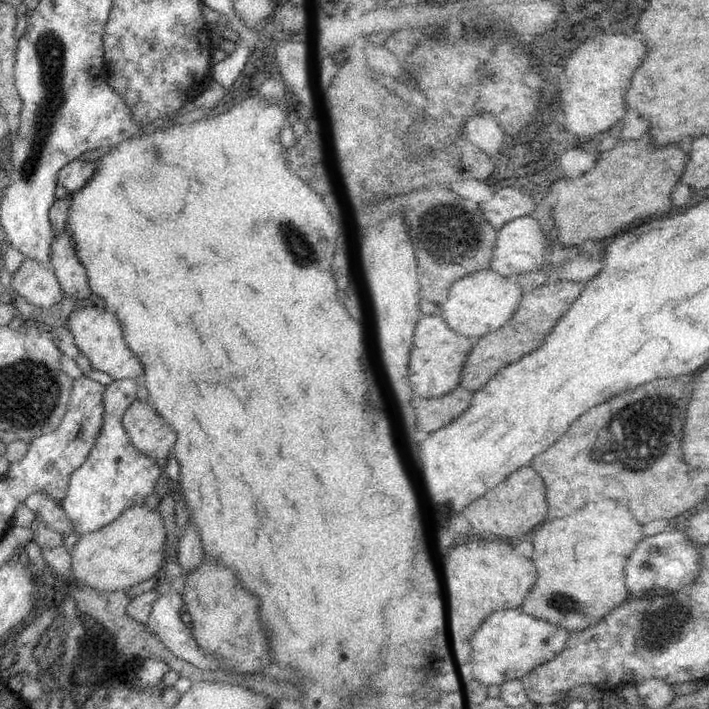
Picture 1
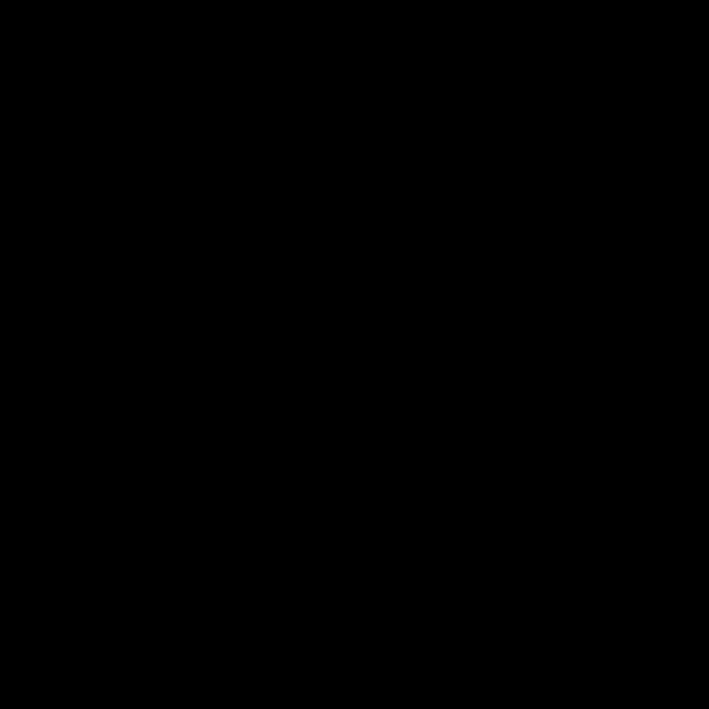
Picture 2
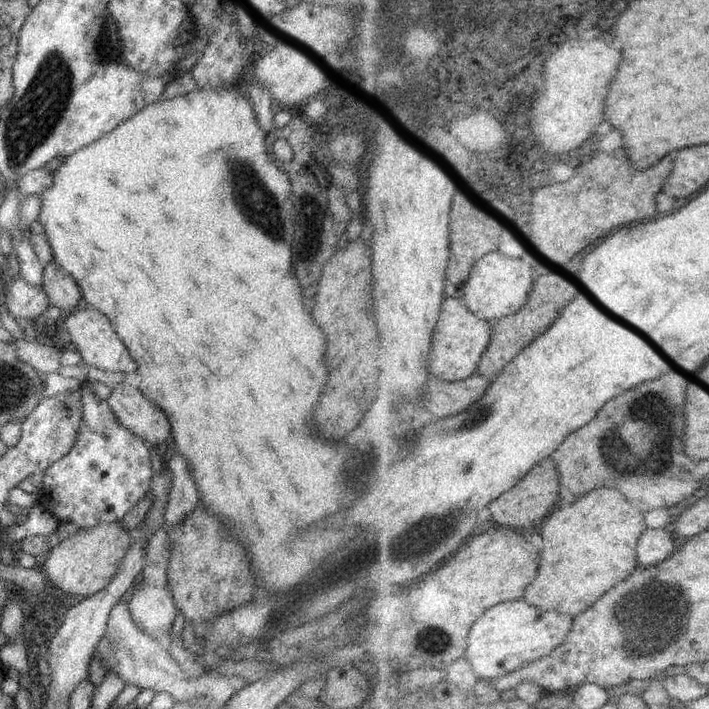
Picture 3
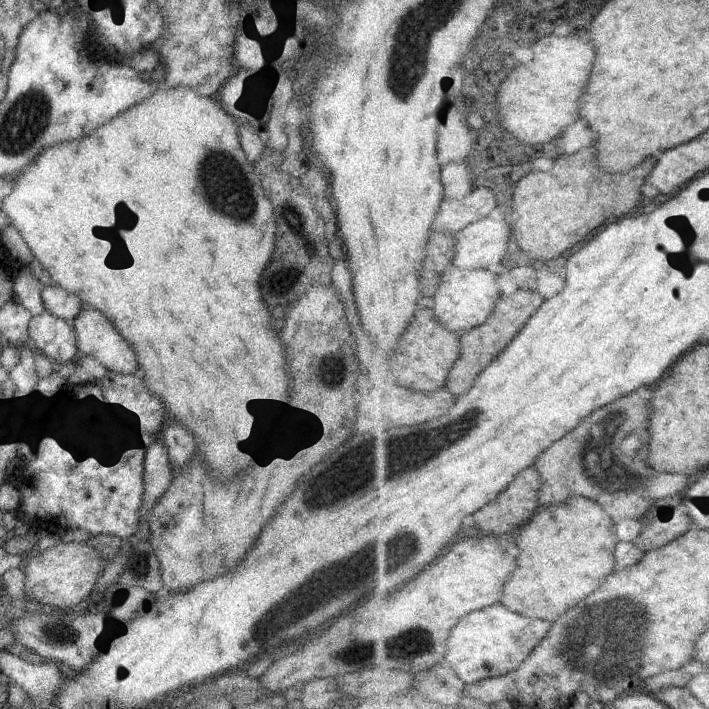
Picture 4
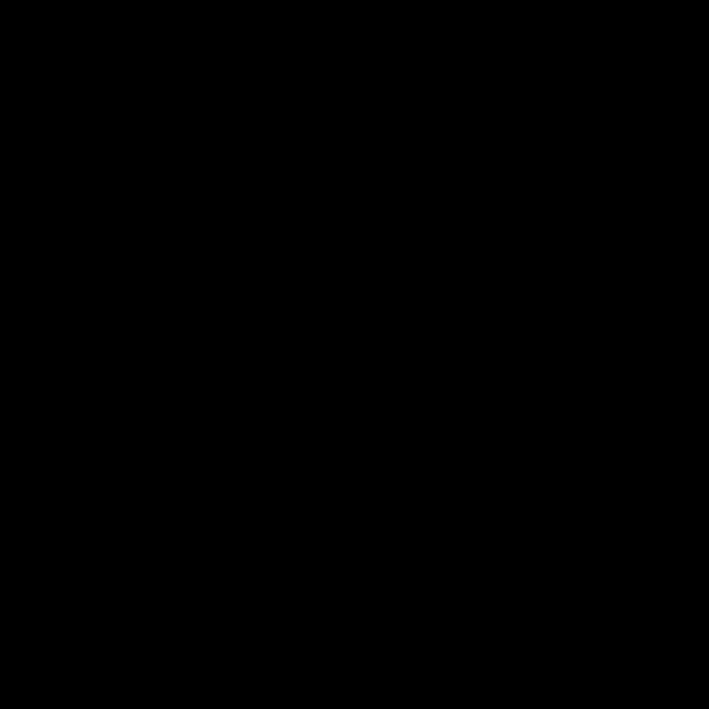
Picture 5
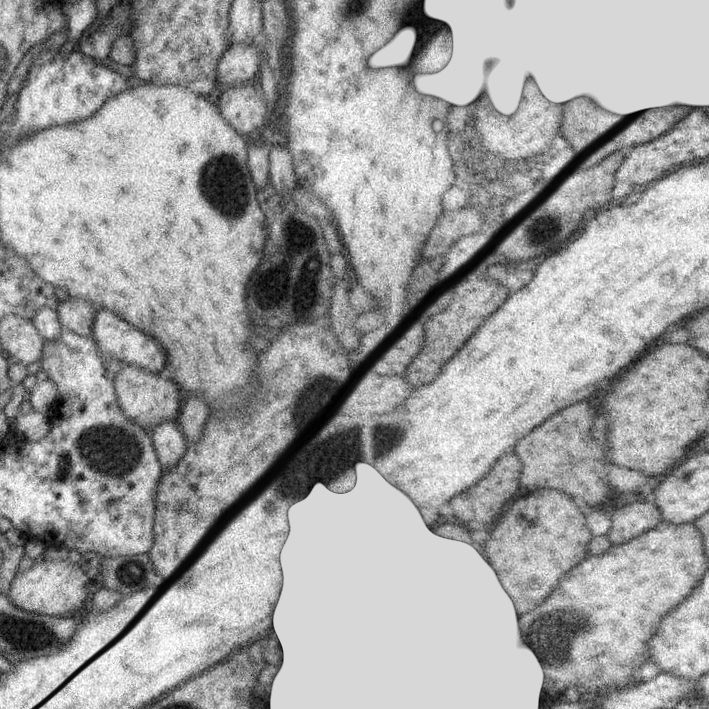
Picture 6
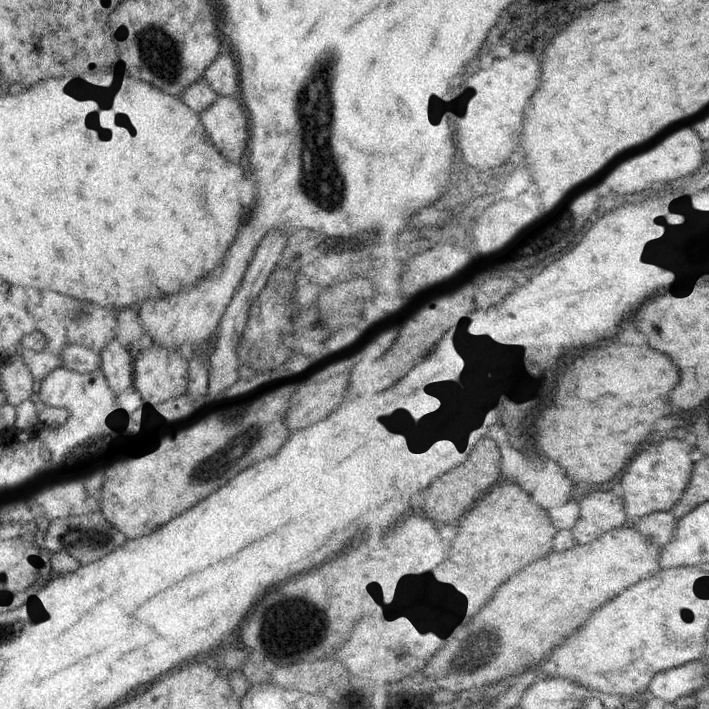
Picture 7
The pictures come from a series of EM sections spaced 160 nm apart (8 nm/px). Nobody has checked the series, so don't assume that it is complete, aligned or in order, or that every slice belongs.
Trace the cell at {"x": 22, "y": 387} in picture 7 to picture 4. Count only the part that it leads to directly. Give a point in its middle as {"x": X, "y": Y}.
{"x": 11, "y": 321}

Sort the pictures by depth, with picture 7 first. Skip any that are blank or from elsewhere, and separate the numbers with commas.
7, 6, 4, 3, 1

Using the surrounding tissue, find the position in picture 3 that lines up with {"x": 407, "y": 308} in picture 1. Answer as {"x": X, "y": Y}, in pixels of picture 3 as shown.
{"x": 443, "y": 292}

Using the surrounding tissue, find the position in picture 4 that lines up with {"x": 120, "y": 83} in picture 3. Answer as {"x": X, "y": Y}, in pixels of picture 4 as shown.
{"x": 112, "y": 93}

